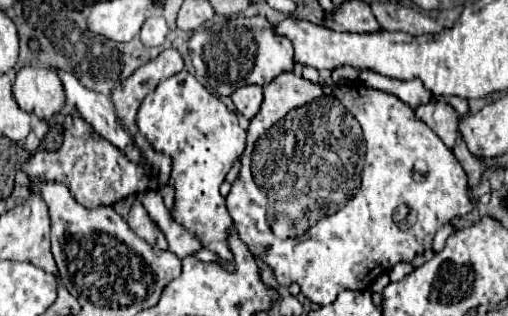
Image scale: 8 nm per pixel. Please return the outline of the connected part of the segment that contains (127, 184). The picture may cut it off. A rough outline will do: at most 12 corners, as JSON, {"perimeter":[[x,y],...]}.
{"perimeter":[[81,117],[55,153],[23,169],[59,181],[87,209],[149,187]]}

